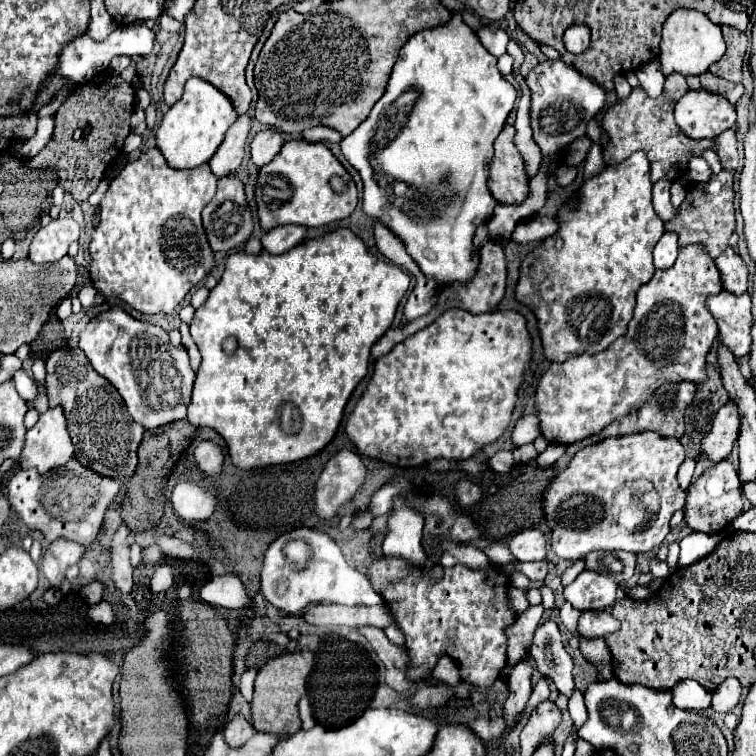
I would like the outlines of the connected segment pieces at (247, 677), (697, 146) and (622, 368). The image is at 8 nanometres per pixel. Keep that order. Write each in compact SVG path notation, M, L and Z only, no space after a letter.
M248 668L242 674L242 678L240 678L240 684L238 684L238 690L240 690L240 694L246 698L246 702L250 702L253 698L253 690L254 690L254 681L257 676L256 668Z
M670 74L670 76L666 76L664 94L660 98L648 98L648 94L644 94L644 90L638 86L630 92L628 98L616 100L612 106L608 106L606 112L602 114L602 126L610 136L610 142L604 148L606 164L618 164L628 158L632 152L644 150L650 160L652 182L658 182L664 176L668 176L670 180L678 180L684 176L690 156L698 156L702 152L702 148L714 148L720 156L724 170L736 170L738 168L738 140L736 140L734 132L724 132L716 140L692 140L676 126L674 104L686 92L688 92L686 78L680 74Z
M690 244L680 248L678 260L670 270L656 270L654 278L640 286L634 316L628 324L628 332L622 338L598 354L580 354L562 364L552 362L548 372L544 372L534 396L542 436L550 444L568 446L590 438L592 434L600 434L600 430L604 430L616 418L628 416L632 410L640 410L654 390L666 382L706 382L706 354L718 336L718 326L706 308L706 296L718 294L720 290L720 272L714 264L714 258L704 252L704 246Z

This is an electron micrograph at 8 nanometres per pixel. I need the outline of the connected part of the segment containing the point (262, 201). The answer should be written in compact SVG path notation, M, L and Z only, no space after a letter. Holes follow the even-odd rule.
M288 140L282 146L280 154L276 154L276 158L272 162L268 162L268 166L262 166L258 170L254 200L258 206L260 226L264 232L270 232L272 228L284 226L284 224L300 224L300 226L308 226L308 228L318 228L318 226L328 226L336 220L348 218L358 204L358 190L356 190L356 184L352 182L352 176L334 158L334 154L328 150L326 144L312 144L306 140ZM334 178L340 178L344 182L342 188L336 188L332 184Z

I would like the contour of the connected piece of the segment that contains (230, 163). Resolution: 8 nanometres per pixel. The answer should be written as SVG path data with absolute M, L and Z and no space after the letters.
M240 114L238 122L228 130L224 142L216 150L216 154L210 160L210 168L216 178L232 176L238 166L242 164L244 158L244 146L246 146L246 136L250 130L250 118L248 114Z

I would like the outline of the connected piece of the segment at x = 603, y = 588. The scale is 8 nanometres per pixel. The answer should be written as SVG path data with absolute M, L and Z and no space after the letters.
M584 570L574 582L564 586L564 596L576 610L606 610L616 602L616 588L618 584L612 578Z

